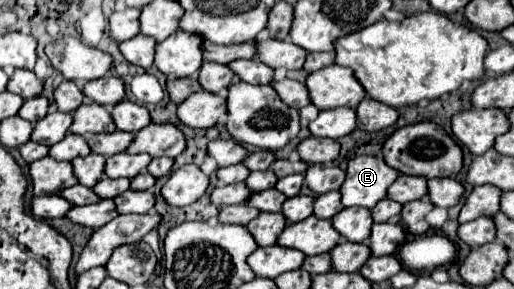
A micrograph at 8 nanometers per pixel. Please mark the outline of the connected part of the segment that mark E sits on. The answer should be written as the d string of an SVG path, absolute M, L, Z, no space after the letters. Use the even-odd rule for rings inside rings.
M382 153L362 155L349 160L347 178L341 186L343 206L373 208L387 196L387 188L397 180L399 172L383 162Z

